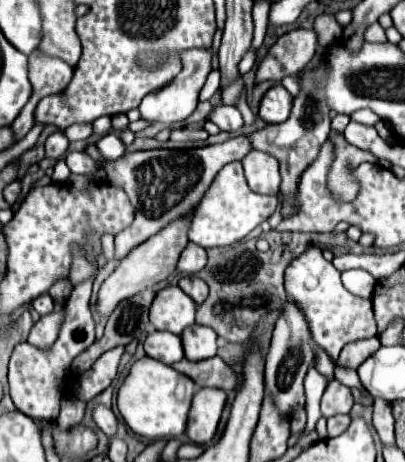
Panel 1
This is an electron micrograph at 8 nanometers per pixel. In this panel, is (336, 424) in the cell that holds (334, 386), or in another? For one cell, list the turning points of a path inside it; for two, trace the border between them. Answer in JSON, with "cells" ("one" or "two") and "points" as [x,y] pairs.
{"cells":"two","points":[[327,418],[330,418],[331,416],[338,416],[339,414],[351,415]]}

